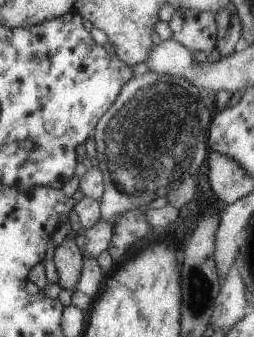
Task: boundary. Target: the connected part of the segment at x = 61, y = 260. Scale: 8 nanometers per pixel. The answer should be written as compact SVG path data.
M64 239L55 247L52 262L57 270L60 287L73 293L82 270L82 255L73 239Z

